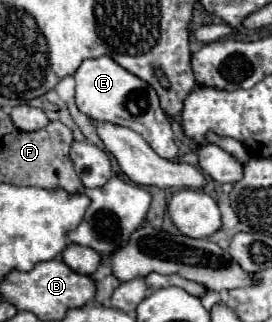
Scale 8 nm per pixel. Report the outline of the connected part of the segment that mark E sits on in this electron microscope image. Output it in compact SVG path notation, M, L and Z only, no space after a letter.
M109 56L85 60L75 72L75 82L77 82L77 94L75 94L77 108L85 116L97 122L111 122L111 124L119 124L119 126L135 130L147 140L147 144L159 156L167 160L173 160L177 156L177 146L173 142L173 130L171 130L169 116L161 110L157 92L147 82L143 82L135 74L121 68Z

